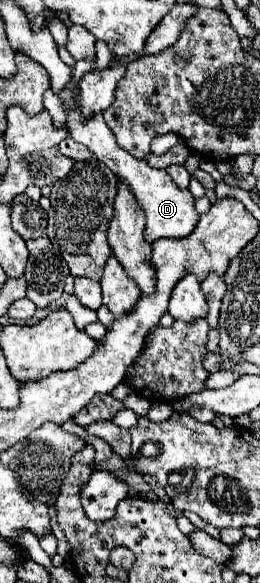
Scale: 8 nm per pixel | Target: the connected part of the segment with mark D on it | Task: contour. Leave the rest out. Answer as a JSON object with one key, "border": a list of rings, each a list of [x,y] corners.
{"border":[[[77,105],[73,111],[69,111],[69,133],[77,143],[83,143],[85,147],[89,147],[91,153],[95,153],[95,157],[101,163],[105,163],[117,177],[121,177],[129,183],[139,207],[145,211],[145,217],[147,217],[145,239],[149,243],[153,243],[161,237],[181,239],[181,237],[187,237],[195,229],[195,225],[199,221],[199,213],[195,211],[195,199],[193,199],[191,191],[179,189],[175,185],[175,181],[163,169],[153,169],[143,159],[131,157],[131,153],[121,149],[115,141],[113,131],[105,123],[103,115],[95,115],[91,121],[83,121],[79,105]]]}

